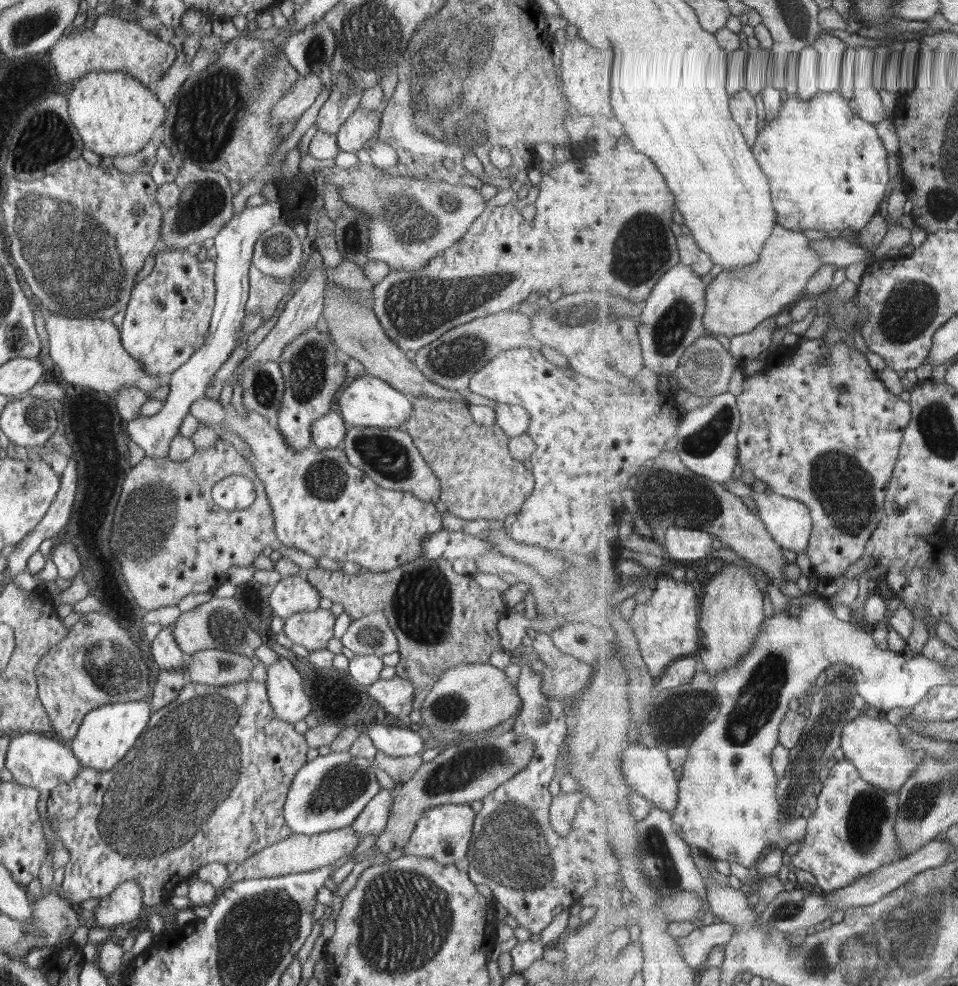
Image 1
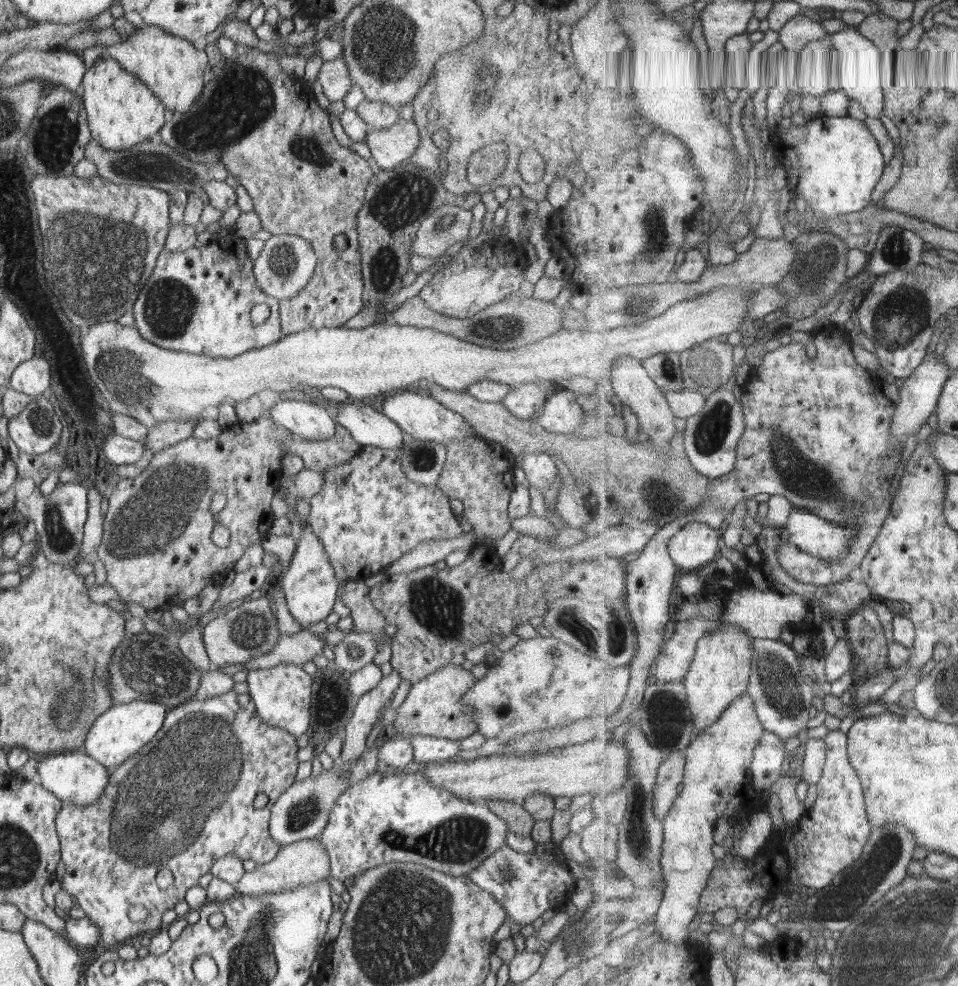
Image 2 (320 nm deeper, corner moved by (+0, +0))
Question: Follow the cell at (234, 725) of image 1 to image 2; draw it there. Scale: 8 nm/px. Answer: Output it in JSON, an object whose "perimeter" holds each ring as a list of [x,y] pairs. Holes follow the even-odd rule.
{"perimeter":[[[233,689],[227,694],[214,696],[201,700],[196,697],[188,699],[184,704],[176,706],[167,711],[165,721],[159,733],[150,741],[150,744],[143,746],[136,754],[126,759],[118,767],[112,769],[107,787],[100,795],[99,800],[88,806],[78,806],[69,801],[64,801],[63,807],[56,815],[56,834],[60,840],[61,860],[64,863],[66,873],[62,877],[62,889],[70,896],[74,895],[79,907],[84,910],[86,916],[99,928],[100,944],[104,948],[113,949],[119,942],[126,943],[137,935],[153,933],[160,930],[162,916],[167,910],[173,910],[181,901],[184,901],[188,889],[197,886],[202,875],[208,873],[212,866],[222,857],[234,856],[240,861],[252,860],[257,865],[266,864],[272,861],[281,850],[280,845],[272,839],[269,830],[272,805],[278,800],[281,794],[295,782],[296,769],[298,768],[298,752],[296,736],[266,724],[257,713],[255,704],[249,693],[238,694]],[[258,794],[268,796],[268,804],[260,809],[254,807],[254,798]]]}

